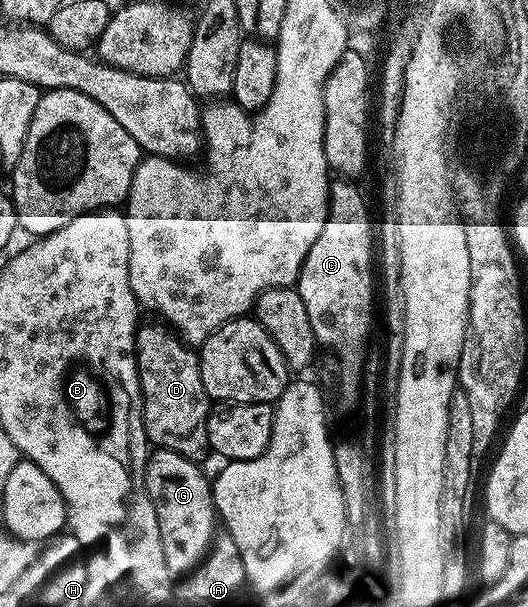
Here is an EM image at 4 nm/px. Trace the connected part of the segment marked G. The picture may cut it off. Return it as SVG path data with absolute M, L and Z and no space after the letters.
M156 449L153 450L151 454L149 454L148 466L144 469L146 489L148 490L150 501L154 505L154 513L158 517L158 529L162 533L162 553L166 553L166 565L170 565L172 574L177 577L187 576L189 573L195 572L197 568L199 568L201 564L203 564L208 553L208 547L210 546L210 544L212 544L212 537L218 530L218 516L216 513L216 506L214 505L214 501L212 500L212 484L210 482L209 476L204 476L204 471L200 467L203 466L201 466L199 462L187 459L186 457L182 457L178 453L174 453L173 451L166 451L163 449Z

